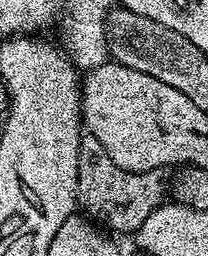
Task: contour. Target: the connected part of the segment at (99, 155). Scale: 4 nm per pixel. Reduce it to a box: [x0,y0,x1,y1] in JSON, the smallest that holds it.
[79,133,167,233]

